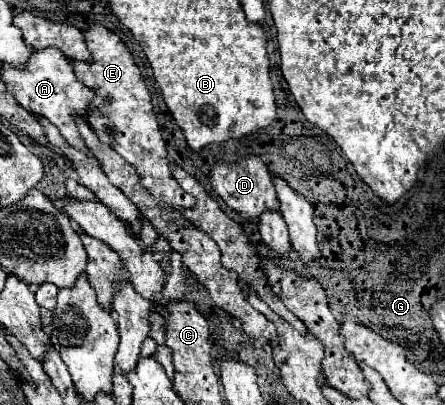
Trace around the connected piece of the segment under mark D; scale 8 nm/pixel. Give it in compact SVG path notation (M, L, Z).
M255 154L247 156L243 162L211 164L209 178L211 178L211 188L215 190L215 194L219 194L229 208L237 210L241 216L245 216L249 220L257 220L261 216L261 212L265 212L265 210L279 210L279 200L277 200L277 194L275 194L275 188L271 182L269 168Z

